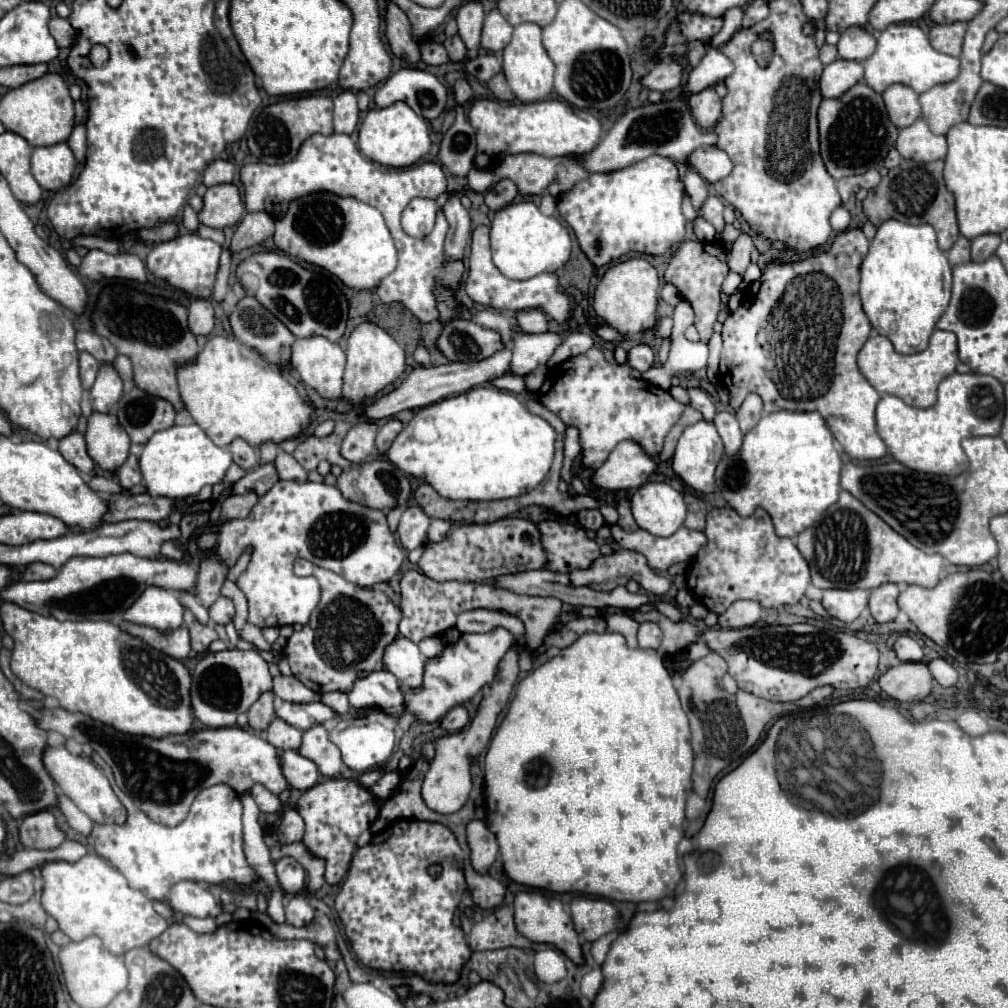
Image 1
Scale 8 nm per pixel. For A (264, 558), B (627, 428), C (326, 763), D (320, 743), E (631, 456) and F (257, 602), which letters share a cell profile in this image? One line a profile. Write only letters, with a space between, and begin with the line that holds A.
A F
B
C D
E

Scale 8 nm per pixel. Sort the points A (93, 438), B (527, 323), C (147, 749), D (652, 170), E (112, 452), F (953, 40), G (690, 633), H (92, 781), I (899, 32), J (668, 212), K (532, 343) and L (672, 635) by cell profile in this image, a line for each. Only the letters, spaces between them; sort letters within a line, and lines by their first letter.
A E
B
C
D J
F
G L
H
I
K

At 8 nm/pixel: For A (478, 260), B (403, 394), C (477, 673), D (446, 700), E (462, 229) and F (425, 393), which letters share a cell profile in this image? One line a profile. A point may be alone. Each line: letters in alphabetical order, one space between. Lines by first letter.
A
B F
C D
E

